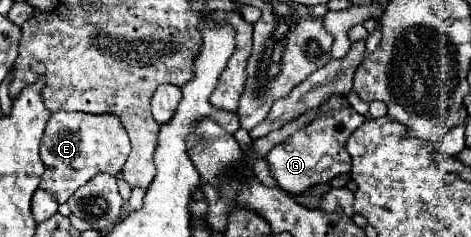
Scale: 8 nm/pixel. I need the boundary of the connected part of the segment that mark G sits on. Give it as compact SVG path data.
M331 96L331 98L333 104L331 100L321 104L321 108L329 108L325 114L321 114L321 118L315 118L311 124L307 124L303 130L291 136L285 144L277 144L267 154L271 176L289 194L303 194L307 188L315 184L323 184L335 176L351 172L351 156L345 150L345 144L351 132L365 122L365 116L355 112L345 96Z

